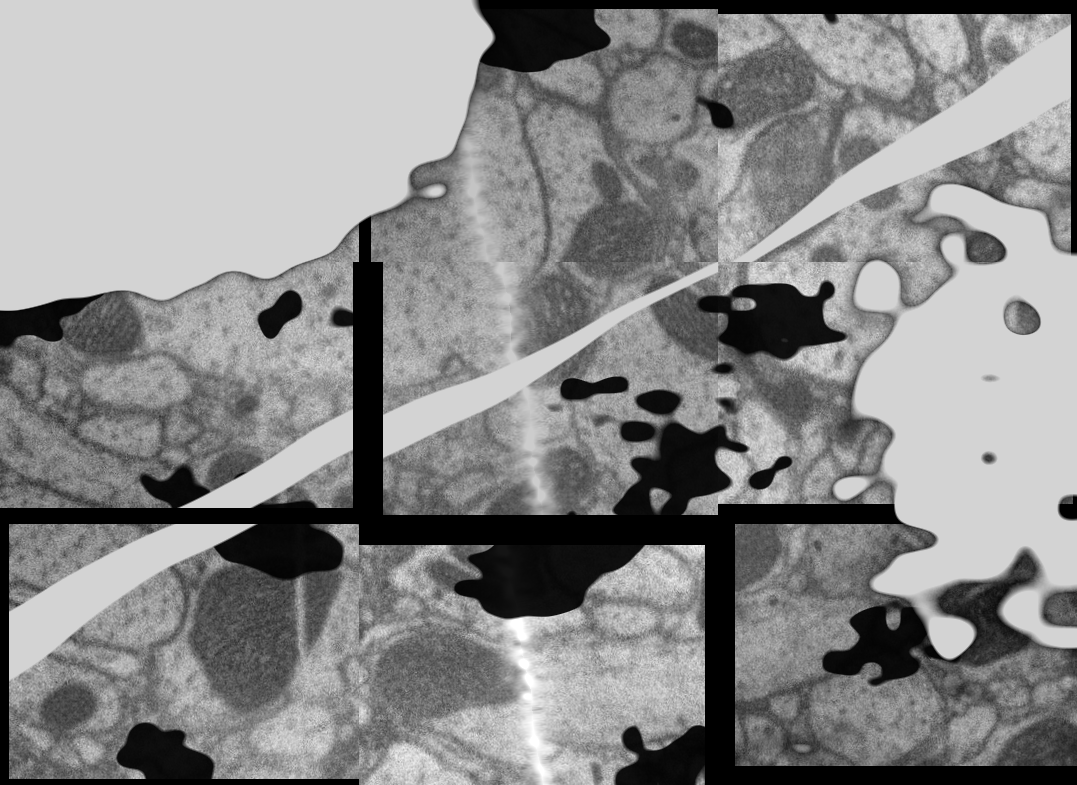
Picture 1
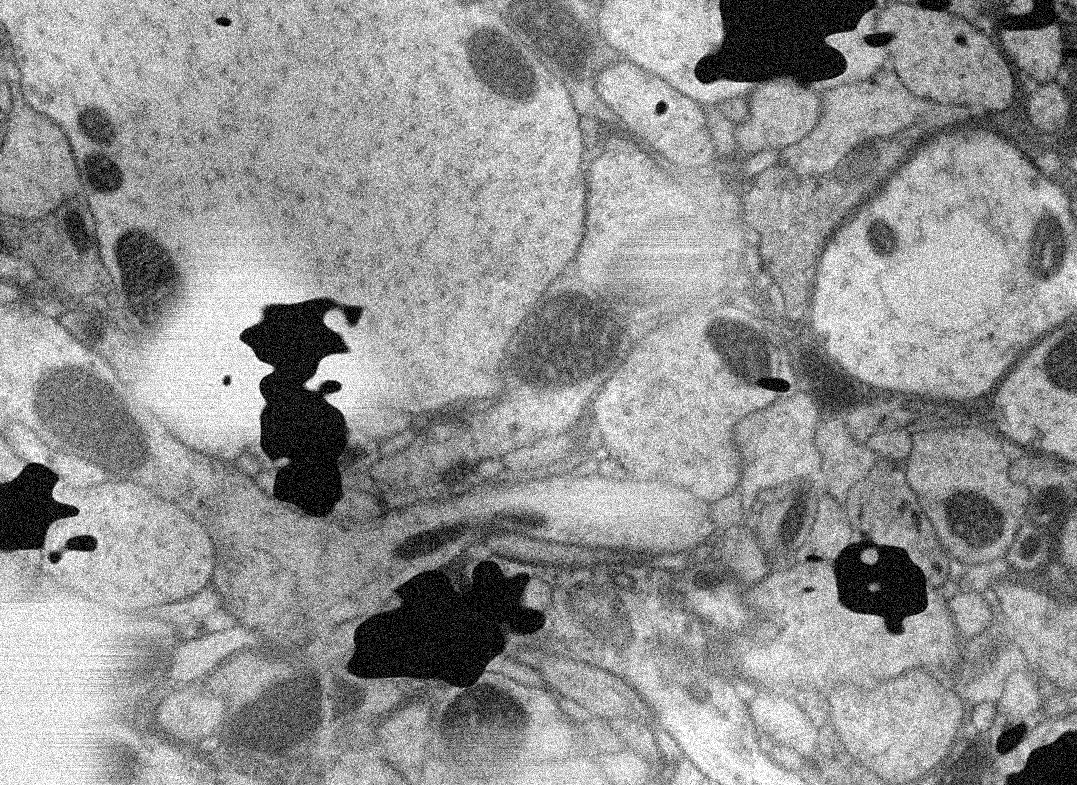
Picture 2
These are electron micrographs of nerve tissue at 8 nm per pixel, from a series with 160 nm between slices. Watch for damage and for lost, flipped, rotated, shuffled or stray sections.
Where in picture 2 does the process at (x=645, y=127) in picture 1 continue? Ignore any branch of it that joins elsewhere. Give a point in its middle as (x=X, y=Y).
(x=781, y=116)

